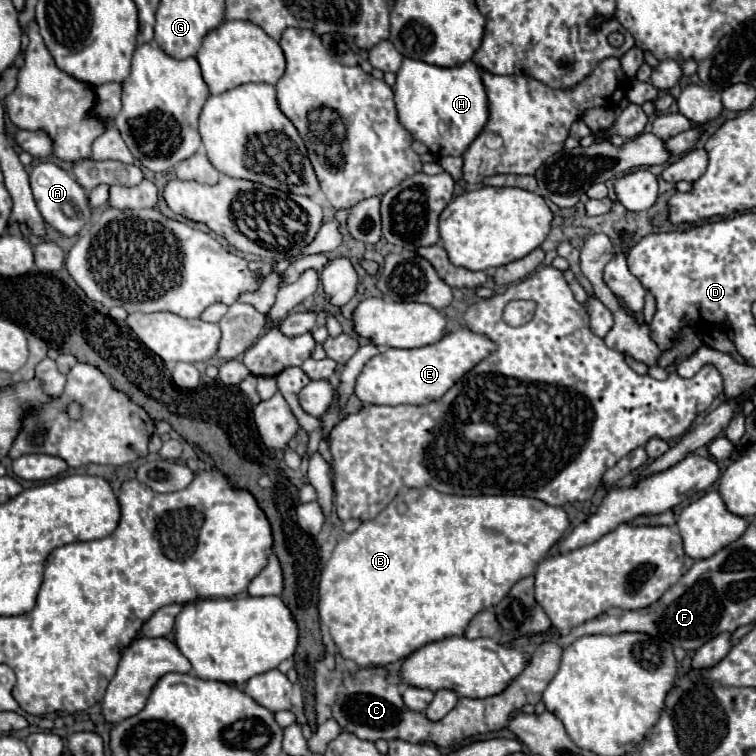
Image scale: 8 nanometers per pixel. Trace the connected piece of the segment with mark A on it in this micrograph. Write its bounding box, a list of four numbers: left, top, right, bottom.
[30,162,92,238]

